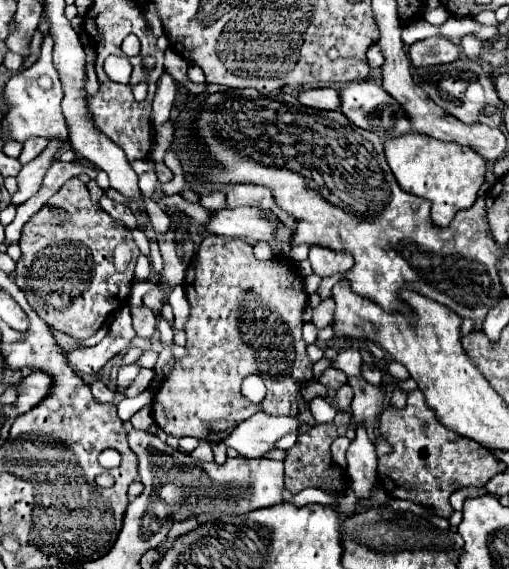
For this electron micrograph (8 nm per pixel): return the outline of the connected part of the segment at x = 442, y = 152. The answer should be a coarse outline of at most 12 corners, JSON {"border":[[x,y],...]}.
{"border":[[419,132],[385,142],[405,192],[449,226],[485,182],[475,150]]}

